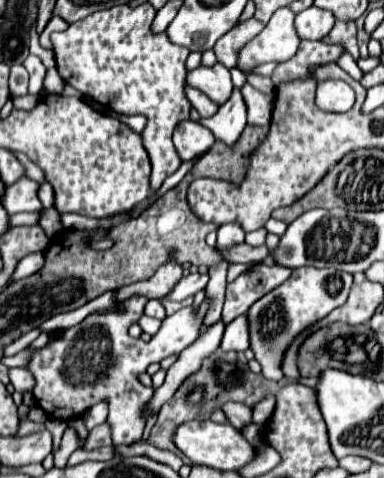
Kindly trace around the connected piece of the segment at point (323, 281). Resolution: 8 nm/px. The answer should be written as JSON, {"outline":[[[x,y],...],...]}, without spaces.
{"outline":[[[297,268],[293,276],[259,298],[253,308],[247,312],[249,322],[249,338],[251,338],[251,350],[255,354],[255,360],[261,364],[261,374],[267,380],[281,380],[283,378],[283,358],[287,348],[293,344],[293,340],[325,318],[335,308],[343,306],[349,296],[353,276],[335,268]]]}

